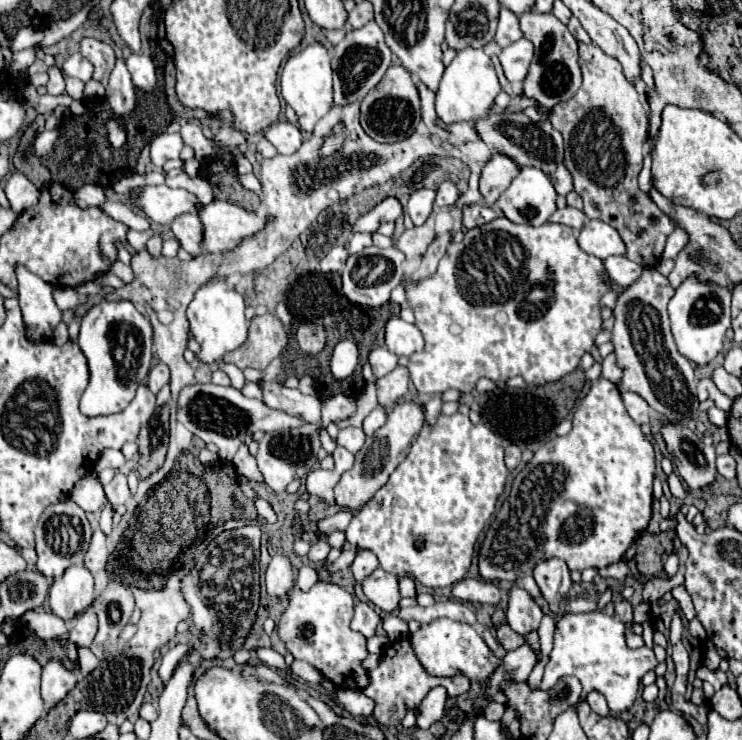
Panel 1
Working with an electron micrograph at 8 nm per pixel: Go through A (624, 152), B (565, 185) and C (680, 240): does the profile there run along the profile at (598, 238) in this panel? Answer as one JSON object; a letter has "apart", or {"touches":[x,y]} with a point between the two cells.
{"A":{"touches":[614,229]},"B":"apart","C":"apart"}

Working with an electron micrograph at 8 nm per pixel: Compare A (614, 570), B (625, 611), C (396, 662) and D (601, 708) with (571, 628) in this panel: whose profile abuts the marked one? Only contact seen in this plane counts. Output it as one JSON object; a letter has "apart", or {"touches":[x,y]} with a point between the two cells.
{"A":"apart","B":{"touches":[619,619]},"C":"apart","D":{"touches":[604,697]}}

